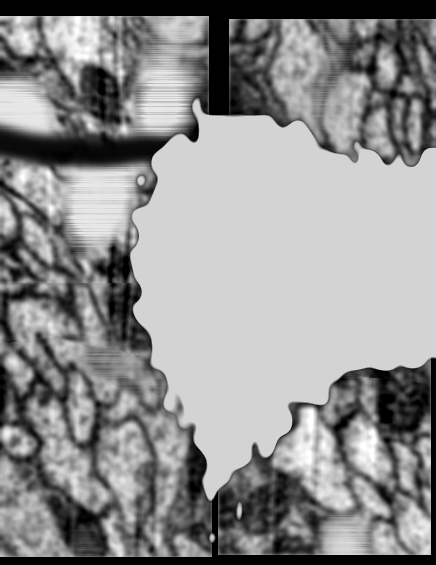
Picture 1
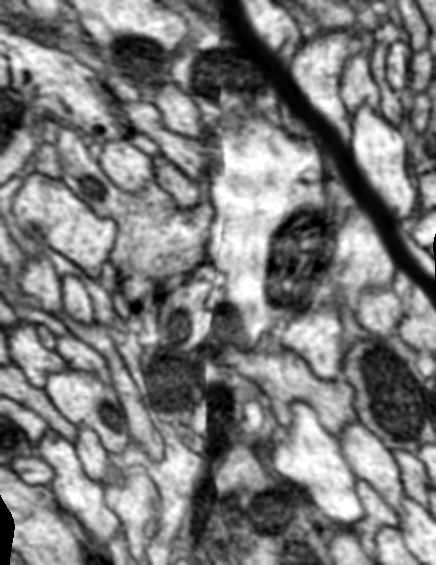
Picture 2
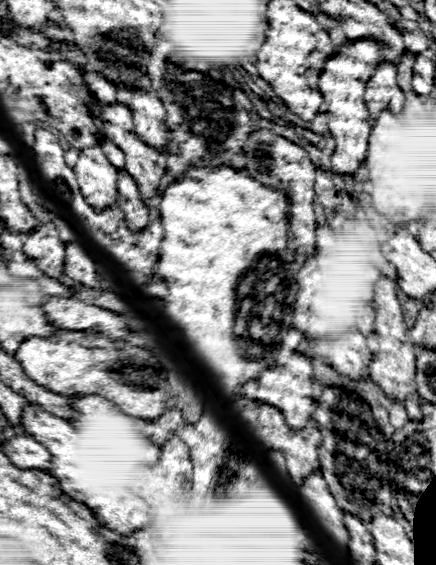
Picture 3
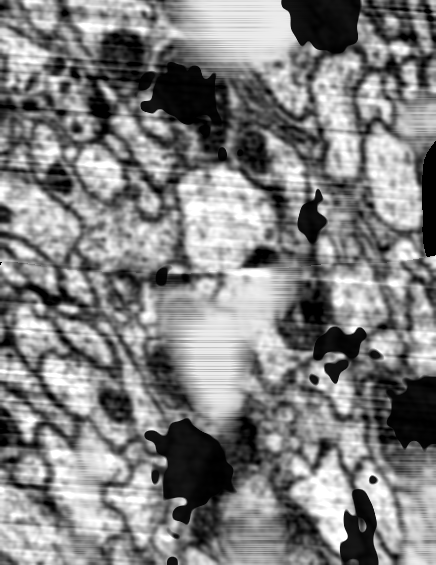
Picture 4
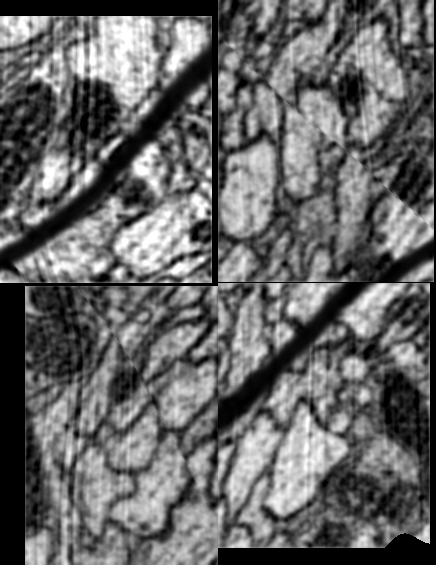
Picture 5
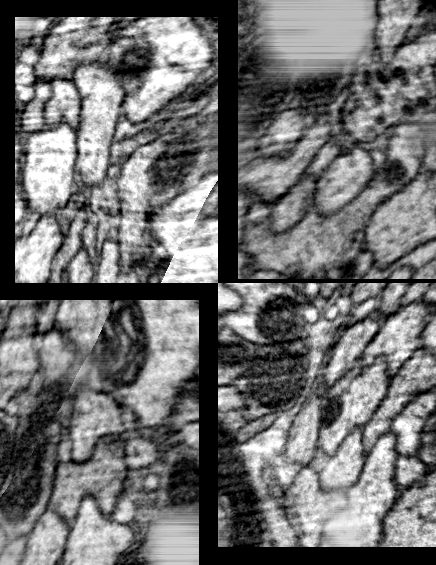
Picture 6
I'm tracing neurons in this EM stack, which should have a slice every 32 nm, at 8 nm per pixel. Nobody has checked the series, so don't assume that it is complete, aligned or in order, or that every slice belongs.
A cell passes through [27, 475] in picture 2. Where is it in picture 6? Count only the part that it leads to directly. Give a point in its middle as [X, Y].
[409, 469]

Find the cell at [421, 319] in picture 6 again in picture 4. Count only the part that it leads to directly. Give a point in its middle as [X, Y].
[32, 336]

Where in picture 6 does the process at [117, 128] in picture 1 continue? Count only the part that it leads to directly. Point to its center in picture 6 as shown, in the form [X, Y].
[283, 133]

